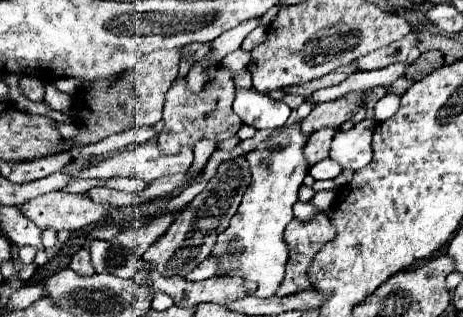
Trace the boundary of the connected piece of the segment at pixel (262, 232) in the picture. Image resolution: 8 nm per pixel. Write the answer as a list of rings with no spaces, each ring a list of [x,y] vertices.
[[[293,124],[283,128],[279,134],[269,136],[247,154],[253,178],[251,186],[247,188],[237,214],[217,236],[217,242],[211,248],[211,256],[217,260],[219,268],[225,268],[225,276],[235,274],[257,284],[257,288],[249,292],[251,296],[271,298],[281,286],[289,258],[283,230],[293,220],[291,206],[297,202],[297,192],[309,172],[307,164],[303,164],[303,142],[307,142],[307,134],[299,130],[299,124]]]

